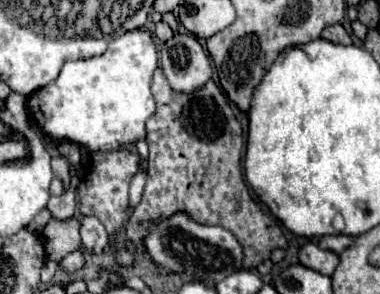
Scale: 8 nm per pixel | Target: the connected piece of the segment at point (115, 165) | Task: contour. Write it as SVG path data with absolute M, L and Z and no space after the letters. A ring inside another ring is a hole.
M126 148L110 150L110 152L94 152L92 154L92 178L86 178L86 182L80 182L78 186L78 202L80 212L84 216L96 216L112 236L116 230L124 226L130 214L128 204L128 186L132 176L140 168L140 156L132 154Z

